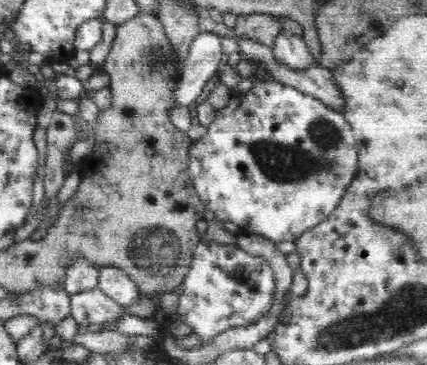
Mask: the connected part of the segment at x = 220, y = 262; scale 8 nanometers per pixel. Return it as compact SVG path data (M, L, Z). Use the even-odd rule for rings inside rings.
M200 240L179 292L176 314L192 327L202 345L233 327L244 327L262 319L274 301L276 284L266 259L252 255L238 245Z

